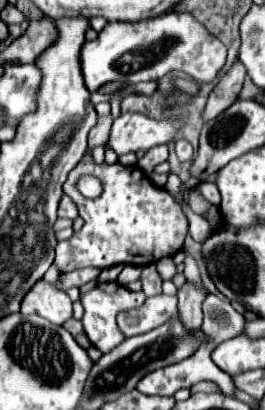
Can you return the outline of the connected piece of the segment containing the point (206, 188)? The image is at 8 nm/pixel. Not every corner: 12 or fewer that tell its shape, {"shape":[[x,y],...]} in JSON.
{"shape":[[214,182],[196,188],[210,204],[220,206],[220,192]]}

